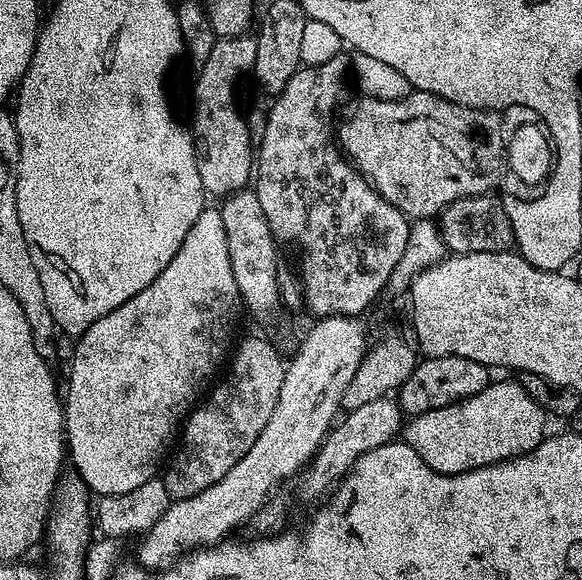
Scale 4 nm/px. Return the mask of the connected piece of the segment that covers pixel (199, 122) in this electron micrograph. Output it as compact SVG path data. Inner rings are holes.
M252 36L242 38L222 38L213 41L212 51L196 78L196 91L192 98L196 101L196 115L190 122L190 133L196 147L196 163L198 164L198 176L202 176L202 184L209 195L220 194L227 196L236 190L243 190L254 178L254 143L248 131L248 120L245 111L240 111L240 85L252 72L254 64L254 52L256 51L256 39Z

